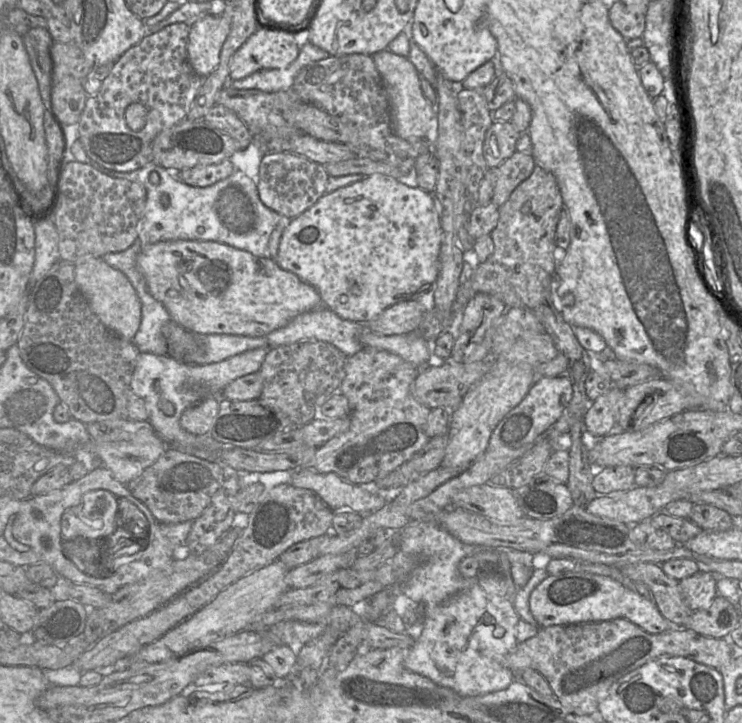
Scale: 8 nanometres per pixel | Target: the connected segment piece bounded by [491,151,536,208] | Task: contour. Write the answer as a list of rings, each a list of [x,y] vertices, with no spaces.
[[[515,151],[495,168],[495,186],[491,202],[501,207],[516,187],[526,180],[536,167],[532,154]]]

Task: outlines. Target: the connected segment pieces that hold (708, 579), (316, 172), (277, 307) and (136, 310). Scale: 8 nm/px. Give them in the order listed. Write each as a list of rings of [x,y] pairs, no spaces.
[[[699,570],[679,581],[683,598],[692,612],[710,606],[716,597],[716,578],[712,573]]]
[[[267,153],[261,160],[257,181],[261,201],[281,216],[293,219],[312,205],[324,194],[328,173],[323,165],[295,153]]]
[[[176,240],[161,241],[155,244],[143,246],[140,254],[137,257],[137,267],[146,280],[149,293],[157,301],[164,305],[170,314],[171,320],[183,328],[193,332],[194,334],[230,334],[262,337],[276,329],[286,326],[296,316],[324,306],[320,294],[313,286],[300,279],[294,273],[280,268],[275,259],[272,259],[271,257],[257,257],[250,252],[240,250],[219,242]]]
[[[86,257],[75,263],[75,281],[99,320],[115,334],[132,340],[141,322],[141,302],[128,278],[109,266],[102,257]]]

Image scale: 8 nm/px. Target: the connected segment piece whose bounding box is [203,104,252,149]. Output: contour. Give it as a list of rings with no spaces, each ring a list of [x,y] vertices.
[[[216,104],[205,114],[203,119],[212,127],[219,129],[220,131],[230,135],[235,139],[240,149],[245,149],[252,141],[252,135],[245,124],[245,122],[232,110],[225,108],[222,105]]]

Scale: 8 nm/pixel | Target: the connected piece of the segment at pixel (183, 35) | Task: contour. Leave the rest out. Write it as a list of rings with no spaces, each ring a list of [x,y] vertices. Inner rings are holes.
[[[174,23],[145,36],[112,65],[111,71],[102,80],[100,90],[95,95],[88,96],[73,136],[80,140],[91,160],[104,168],[118,172],[131,172],[153,162],[154,139],[160,132],[187,117],[204,79],[194,72],[188,60],[189,33],[190,23]],[[132,103],[141,103],[147,108],[146,125],[140,131],[131,130],[125,121],[125,110]]]

